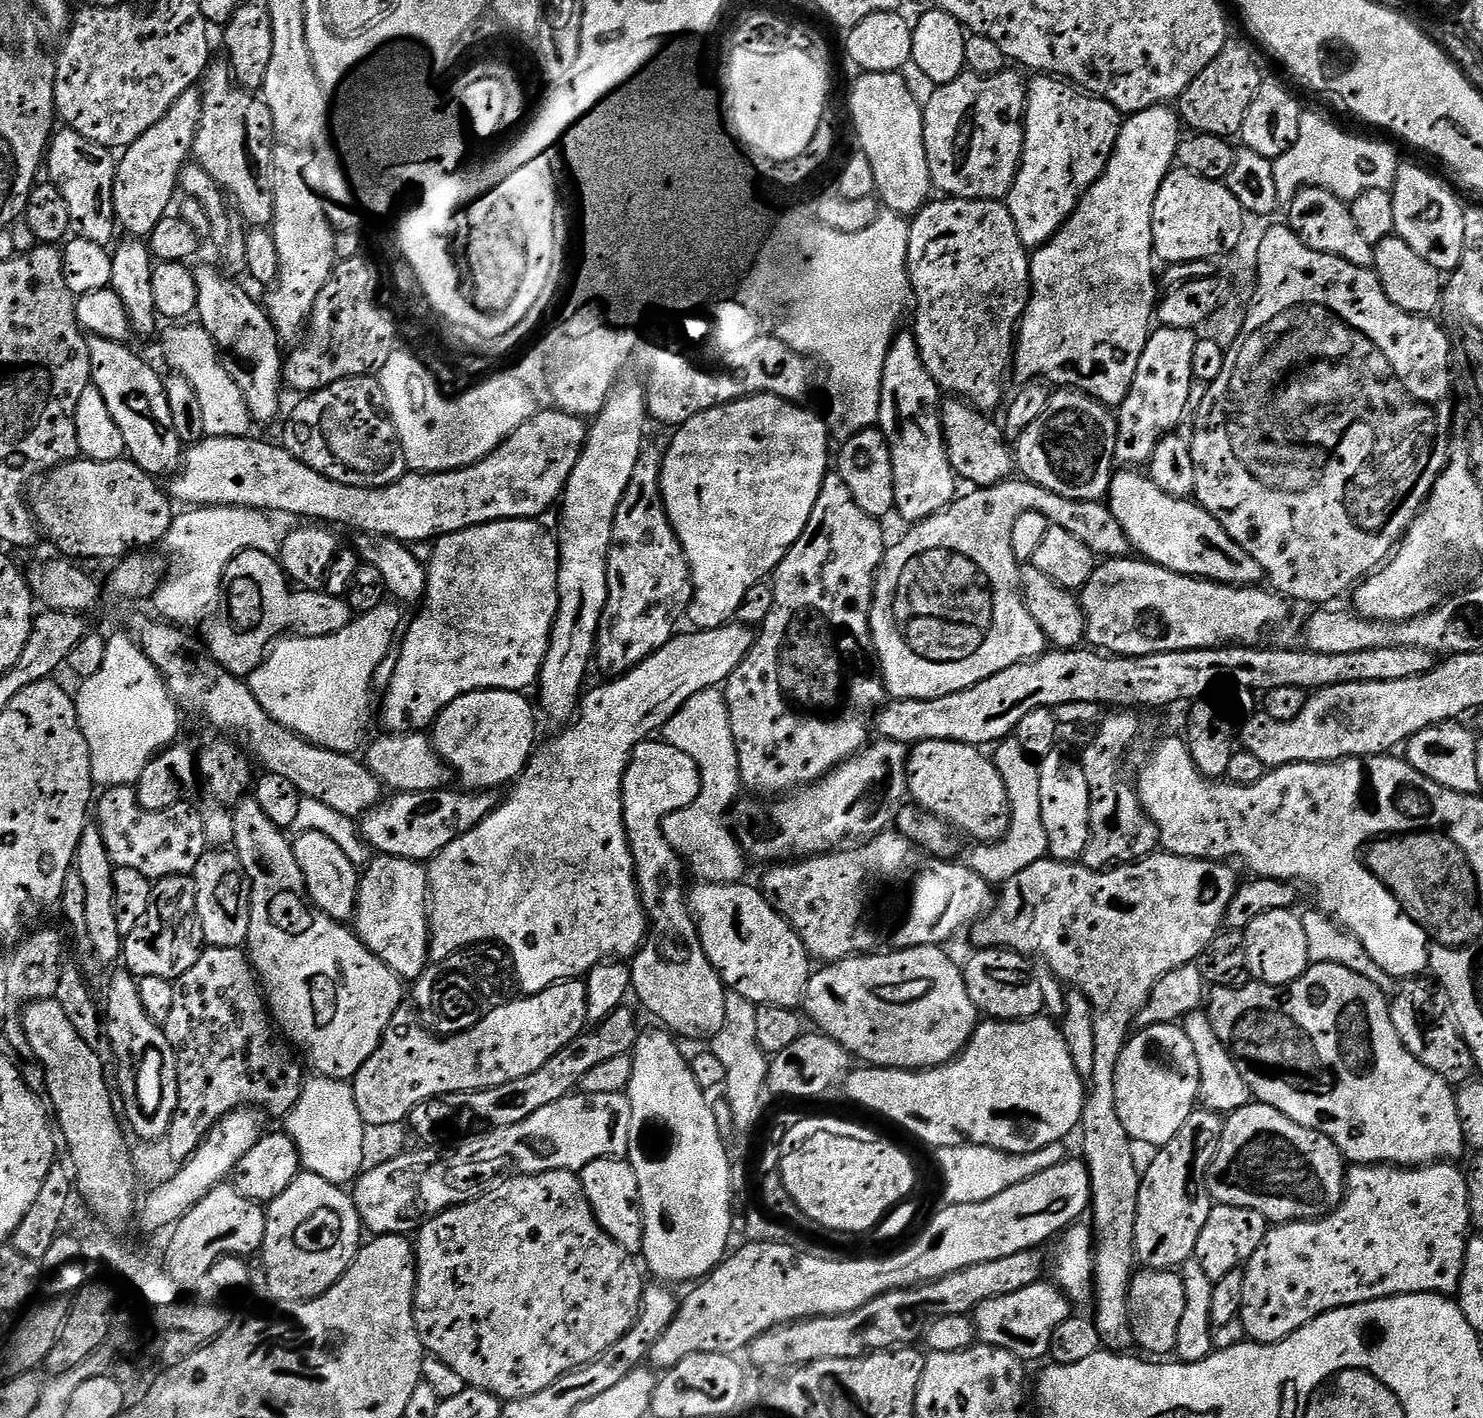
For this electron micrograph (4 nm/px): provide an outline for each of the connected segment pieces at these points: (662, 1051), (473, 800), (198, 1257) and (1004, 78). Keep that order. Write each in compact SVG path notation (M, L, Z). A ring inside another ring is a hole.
M667 1030L660 1032L641 1031L636 1047L631 1053L634 1074L630 1076L630 1086L626 1093L632 1111L633 1133L640 1134L657 1124L668 1131L669 1148L659 1156L647 1152L639 1139L628 1143L626 1157L638 1174L640 1209L644 1212L644 1247L642 1260L647 1271L652 1272L657 1281L668 1286L699 1282L710 1275L719 1264L724 1263L729 1251L728 1239L732 1236L732 1160L728 1157L728 1147L714 1118L714 1110L707 1100L705 1089L698 1086L692 1073L689 1057L680 1053L677 1037Z
M441 790L439 792L397 792L389 795L383 802L376 805L370 811L359 817L358 827L360 835L375 853L382 856L397 856L403 860L431 861L450 842L462 838L474 826L481 824L502 802L499 791L484 790L488 792L452 792L453 790Z
M219 1184L202 1202L195 1204L171 1229L166 1240L166 1266L180 1282L204 1280L223 1256L251 1257L264 1247L268 1214L263 1204L246 1198L235 1184ZM251 1252L256 1252L252 1253Z
M1005 70L993 76L965 71L954 82L933 87L923 101L924 141L937 193L957 200L1003 201L1014 186L1024 153L1025 77Z

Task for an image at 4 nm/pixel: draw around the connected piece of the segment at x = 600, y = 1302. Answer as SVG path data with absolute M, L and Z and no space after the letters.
M554 1170L537 1176L509 1175L495 1186L489 1187L478 1199L447 1208L433 1220L427 1220L418 1229L414 1247L417 1265L416 1324L420 1327L420 1339L424 1341L425 1349L442 1362L446 1362L446 1366L457 1371L467 1387L486 1390L502 1402L530 1398L530 1394L542 1394L542 1390L546 1390L546 1386L554 1386L558 1378L570 1374L575 1368L599 1360L602 1354L606 1354L606 1350L610 1350L610 1346L614 1346L614 1342L622 1339L635 1326L640 1318L640 1307L644 1304L646 1272L641 1261L633 1253L618 1246L618 1242L614 1242L614 1238L610 1238L610 1234L602 1230L582 1190L579 1175L575 1172Z

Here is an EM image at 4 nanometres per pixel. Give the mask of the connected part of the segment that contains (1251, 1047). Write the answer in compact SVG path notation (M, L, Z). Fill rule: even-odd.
M1313 963L1293 984L1285 984L1283 988L1275 988L1269 984L1249 982L1241 988L1212 988L1206 1011L1212 1020L1214 1032L1224 1044L1227 1044L1232 1055L1236 1057L1236 1065L1242 1078L1248 1083L1253 1097L1266 1106L1274 1106L1274 1110L1282 1110L1290 1122L1298 1122L1298 1126L1306 1126L1310 1130L1318 1130L1338 1146L1345 1161L1353 1165L1386 1164L1401 1168L1419 1168L1425 1164L1459 1161L1459 1156L1466 1152L1462 1122L1458 1119L1458 1106L1453 1085L1448 1084L1434 1070L1430 1070L1398 1038L1398 1030L1394 1030L1392 1009L1386 993L1370 978L1362 978L1354 970L1346 970L1346 966L1337 964Z

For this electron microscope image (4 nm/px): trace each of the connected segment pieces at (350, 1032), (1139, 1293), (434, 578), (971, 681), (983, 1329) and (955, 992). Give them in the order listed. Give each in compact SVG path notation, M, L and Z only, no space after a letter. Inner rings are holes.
M244 798L235 805L232 812L232 834L234 837L234 851L236 856L242 862L242 866L246 870L248 880L252 884L252 913L250 914L250 930L246 941L246 951L252 961L252 967L255 968L257 977L262 985L262 991L268 1001L268 1007L272 1013L273 1020L276 1021L281 1033L299 1051L304 1051L303 1059L308 1059L307 1067L313 1073L329 1076L335 1080L351 1081L358 1074L358 1070L366 1062L366 1058L370 1058L370 1054L374 1054L374 1050L378 1050L381 1038L384 1037L384 1031L388 1029L390 1018L394 1018L394 1014L402 1006L400 1000L404 996L402 981L385 966L379 958L371 952L356 935L351 927L345 926L341 921L332 920L321 908L313 904L312 899L308 897L308 887L304 881L302 870L296 861L296 855L292 853L292 844L287 840L285 833L274 824L266 816L266 810L262 810L262 806L258 804L254 798Z
M1144 1268L1143 1270L1137 1271L1132 1277L1132 1285L1128 1288L1128 1317L1132 1323L1132 1339L1137 1345L1141 1344L1148 1352L1153 1352L1153 1357L1164 1358L1169 1354L1175 1353L1176 1343L1178 1342L1178 1325L1182 1322L1182 1313L1186 1310L1186 1286L1184 1285L1184 1277L1179 1271L1173 1270L1170 1272L1163 1272L1162 1270L1154 1270L1153 1268Z
M539 519L499 520L446 534L435 541L432 559L426 564L428 585L421 612L399 641L400 657L380 708L380 720L389 733L428 730L459 696L490 690L524 692L539 681L552 641L552 624L560 609L560 545L540 523Z
M1009 478L993 488L976 488L969 496L961 495L952 501L943 512L932 516L928 520L919 521L896 545L889 547L884 554L884 561L880 563L880 570L876 576L876 594L872 599L872 614L870 624L872 626L872 641L876 646L876 654L880 661L881 671L884 673L884 686L887 695L892 700L933 700L942 698L946 694L954 694L998 674L1002 670L1010 670L1010 666L1022 664L1026 660L1037 660L1043 656L1049 647L1044 632L1030 618L1030 610L1024 605L1024 593L1022 591L1022 580L1019 575L1000 576L1000 556L1011 557L1010 533L1014 531L1014 522L1018 514L1027 512L1040 512L1049 522L1058 522L1059 527L1068 528L1078 542L1086 542L1086 546L1100 558L1124 558L1129 555L1130 545L1122 526L1118 526L1118 518L1108 509L1107 503L1098 500L1071 500L1062 498L1062 494L1054 494L1042 486L1032 484L1023 478Z
M1041 1282L1026 1286L1015 1294L1002 1298L990 1298L976 1307L974 1319L979 1343L1006 1350L1025 1362L1045 1359L1050 1350L1050 1338L1074 1308L1067 1296L1052 1282ZM1048 1283L1048 1284L1047 1284Z
M931 944L930 946L918 946L917 948L902 948L891 950L885 956L881 954L865 954L862 956L848 956L845 960L838 960L835 964L824 964L817 967L808 980L808 989L804 995L802 1005L803 1011L808 1011L807 1019L817 1024L819 1031L825 1036L829 1036L834 1042L838 1042L845 1048L849 1056L865 1065L873 1068L906 1068L909 1070L919 1070L921 1068L936 1068L939 1064L949 1064L955 1056L960 1055L968 1046L968 1040L972 1037L978 1023L978 1013L974 1002L970 998L970 990L966 990L964 973L961 965L955 964L950 957L944 953L943 947Z

